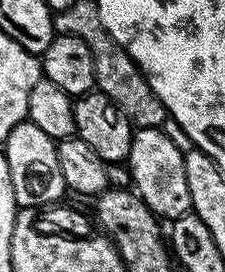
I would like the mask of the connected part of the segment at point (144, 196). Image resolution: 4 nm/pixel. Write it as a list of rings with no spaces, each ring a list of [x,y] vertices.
[[[161,128],[134,130],[128,164],[134,180],[133,192],[154,212],[155,217],[173,223],[176,218],[191,212],[188,178],[184,175],[184,155],[172,144],[172,139],[162,133]]]

